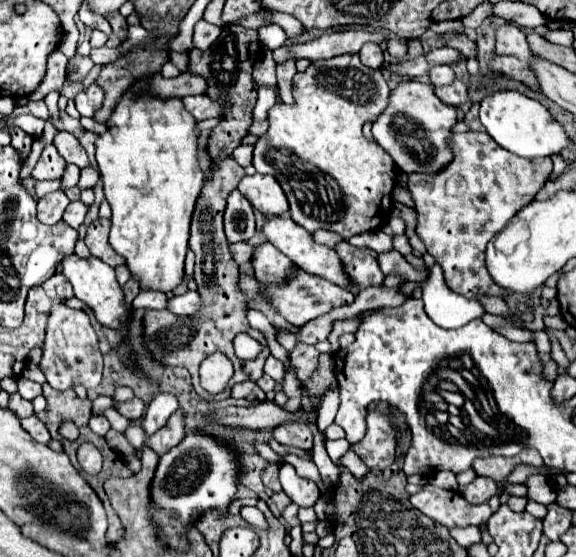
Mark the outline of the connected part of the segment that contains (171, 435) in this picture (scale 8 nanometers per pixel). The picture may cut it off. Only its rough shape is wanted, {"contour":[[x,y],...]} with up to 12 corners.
{"contour":[[177,410],[169,424],[145,440],[159,456],[185,438],[183,414]]}

